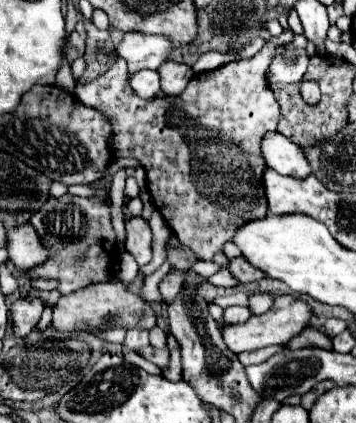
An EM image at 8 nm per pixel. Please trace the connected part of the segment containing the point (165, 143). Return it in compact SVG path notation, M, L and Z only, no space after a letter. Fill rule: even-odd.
M284 29L280 37L268 39L256 57L194 75L184 93L176 97L140 99L138 95L134 95L132 87L126 81L128 71L124 59L116 59L110 69L98 79L86 83L76 81L74 95L84 105L98 109L110 119L116 133L112 143L114 155L134 157L144 165L154 207L158 207L180 243L188 245L202 261L214 261L222 267L228 267L230 259L222 251L224 243L234 237L238 225L262 219L268 211L266 195L262 191L262 171L266 169L266 161L262 161L260 143L266 133L276 129L280 119L280 105L276 103L274 93L268 87L266 71L276 51L288 47L292 39L292 31Z

